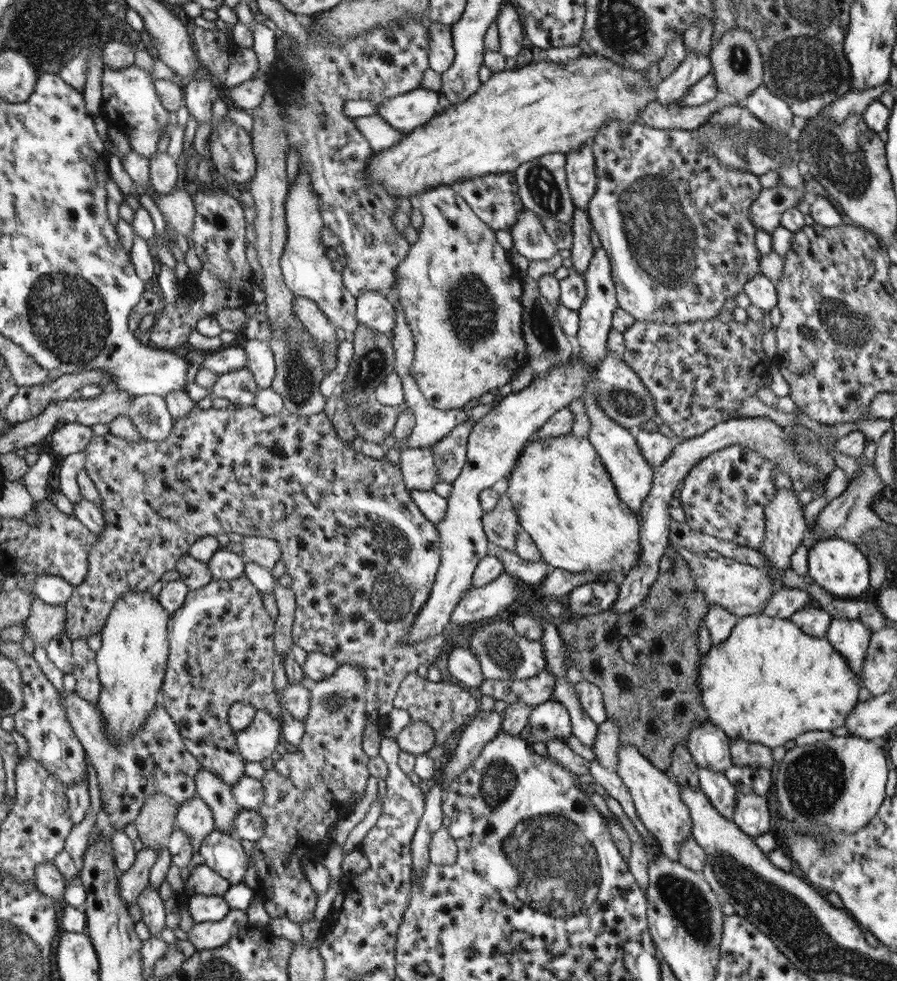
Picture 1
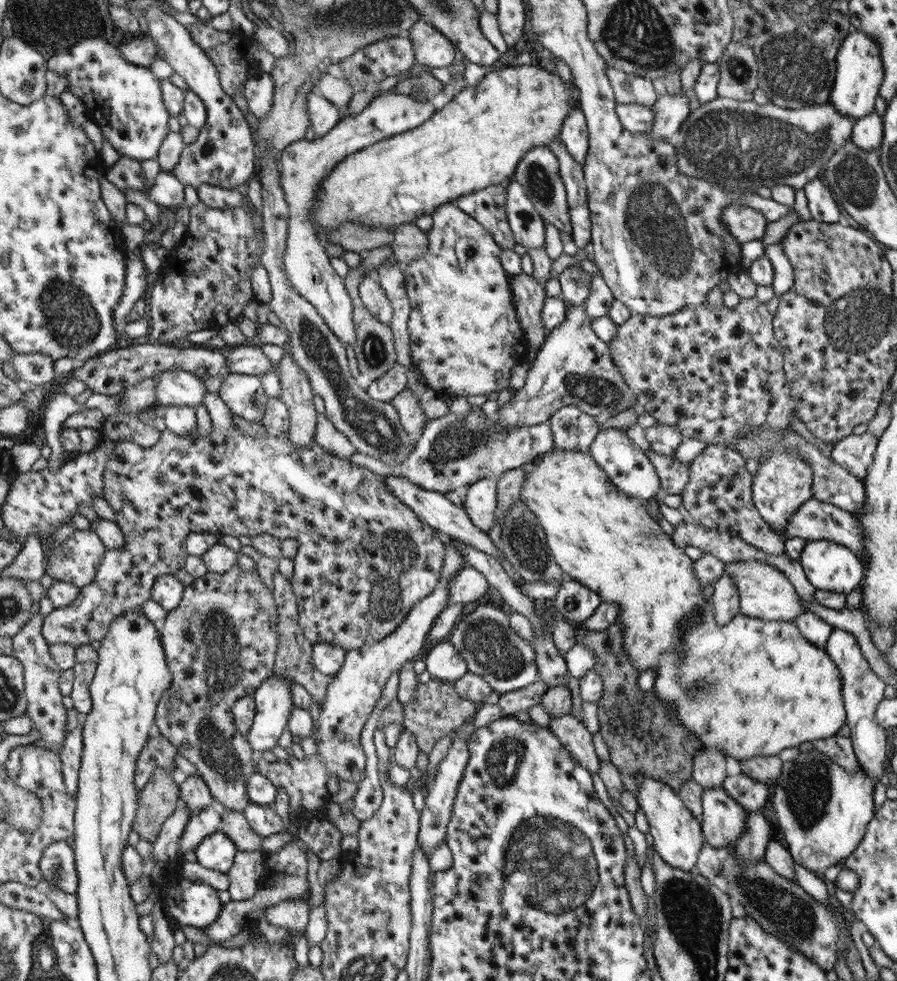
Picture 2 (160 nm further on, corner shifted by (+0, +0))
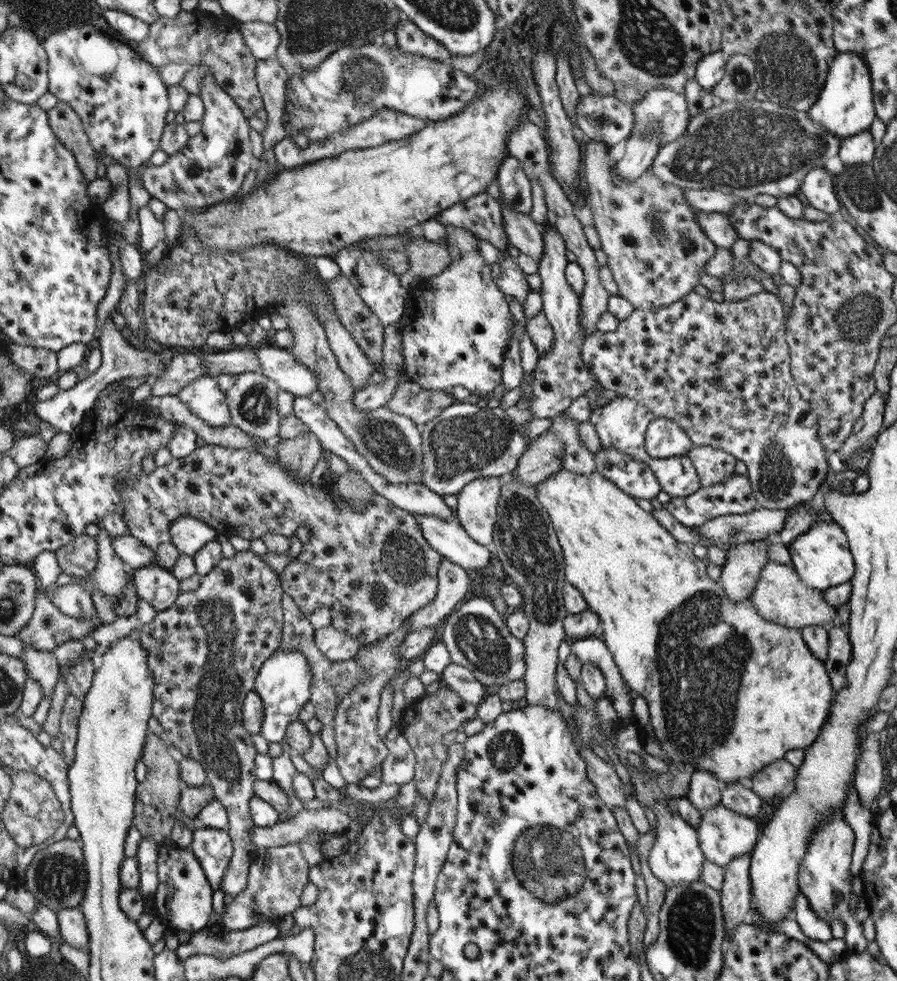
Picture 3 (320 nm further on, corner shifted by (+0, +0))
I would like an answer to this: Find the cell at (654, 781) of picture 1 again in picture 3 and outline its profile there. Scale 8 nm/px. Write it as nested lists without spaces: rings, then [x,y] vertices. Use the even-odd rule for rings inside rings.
[[[658,800],[650,811],[657,832],[648,857],[648,864],[654,876],[662,880],[667,887],[676,882],[678,886],[684,886],[689,882],[698,881],[706,860],[699,845],[697,829],[684,820],[679,812],[670,813],[666,807],[666,800]]]

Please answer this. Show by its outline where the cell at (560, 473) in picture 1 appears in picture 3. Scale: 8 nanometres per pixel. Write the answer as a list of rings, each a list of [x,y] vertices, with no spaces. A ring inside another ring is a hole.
[[[564,468],[537,485],[539,501],[546,507],[558,533],[559,545],[563,549],[563,558],[566,560],[567,582],[575,586],[586,599],[588,608],[598,615],[602,636],[606,647],[612,653],[614,663],[622,676],[626,686],[634,696],[640,694],[648,703],[650,711],[650,725],[653,736],[662,750],[671,760],[685,762],[696,771],[708,771],[722,783],[722,785],[746,782],[762,768],[771,762],[784,759],[788,750],[810,747],[820,734],[822,726],[830,716],[832,700],[836,698],[836,691],[830,681],[830,676],[820,658],[812,655],[799,629],[776,624],[765,619],[756,610],[750,597],[742,601],[731,601],[726,594],[720,580],[712,580],[706,573],[706,562],[692,553],[692,547],[676,540],[657,520],[651,512],[646,512],[628,496],[628,493],[607,479],[604,475],[574,474]]]

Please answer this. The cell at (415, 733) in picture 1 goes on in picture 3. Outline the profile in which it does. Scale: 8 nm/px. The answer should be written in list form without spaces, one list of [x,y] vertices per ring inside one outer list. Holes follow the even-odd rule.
[[[400,725],[392,726],[388,731],[388,734],[384,737],[383,741],[387,745],[388,754],[387,757],[381,762],[382,770],[378,773],[382,783],[384,784],[397,784],[404,785],[413,781],[415,776],[415,754],[404,736],[404,731]]]

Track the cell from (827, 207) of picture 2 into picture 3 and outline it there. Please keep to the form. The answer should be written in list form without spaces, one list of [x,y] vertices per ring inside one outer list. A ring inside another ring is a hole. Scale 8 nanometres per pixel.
[[[824,167],[810,170],[800,186],[800,192],[808,198],[809,204],[826,214],[838,215],[841,203],[833,187],[834,176]]]

